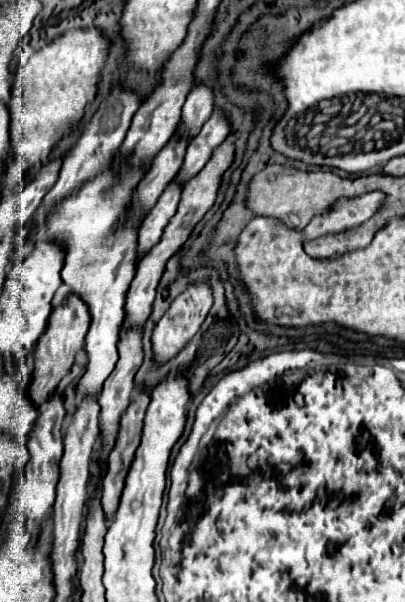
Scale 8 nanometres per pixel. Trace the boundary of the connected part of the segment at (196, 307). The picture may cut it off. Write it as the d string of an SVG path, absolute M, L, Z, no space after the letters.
M207 280L191 282L189 288L173 300L171 308L163 314L163 318L157 322L157 326L153 330L155 360L157 362L165 362L165 360L173 358L193 338L193 334L199 330L199 326L203 324L203 320L209 314L211 306L213 306L213 290L211 290L209 282Z

